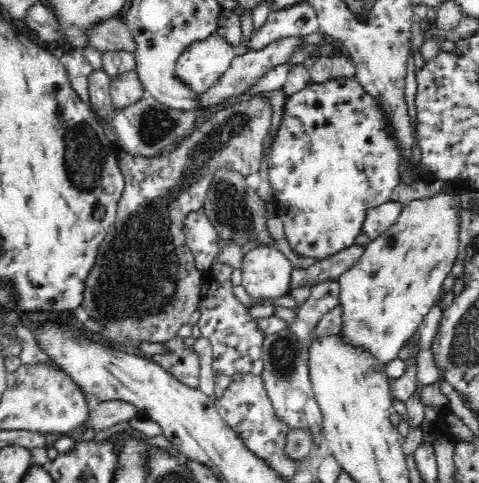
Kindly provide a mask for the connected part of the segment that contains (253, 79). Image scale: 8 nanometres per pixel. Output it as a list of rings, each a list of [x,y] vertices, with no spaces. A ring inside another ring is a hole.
[[[288,37],[281,38],[276,42],[272,42],[270,46],[266,46],[264,50],[258,50],[258,52],[247,52],[242,55],[236,55],[231,61],[228,70],[218,78],[218,80],[210,87],[208,90],[204,92],[197,93],[197,104],[202,107],[214,107],[216,104],[220,104],[220,102],[225,102],[230,98],[230,96],[238,96],[247,90],[250,90],[266,72],[272,70],[274,66],[278,66],[279,64],[284,64],[290,60],[290,56],[298,48],[300,48],[300,44],[302,42],[306,42],[307,40],[304,37],[296,38],[296,37]]]

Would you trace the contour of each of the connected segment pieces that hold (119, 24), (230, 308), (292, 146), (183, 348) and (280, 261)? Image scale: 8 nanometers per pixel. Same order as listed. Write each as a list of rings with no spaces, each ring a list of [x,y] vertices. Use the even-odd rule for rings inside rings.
[[[110,17],[92,23],[83,32],[87,36],[87,42],[93,48],[102,51],[117,51],[124,49],[133,52],[131,34],[121,17]]]
[[[213,262],[211,267],[204,271],[201,278],[201,291],[198,312],[200,319],[198,327],[202,338],[210,342],[214,353],[212,372],[214,377],[226,376],[230,379],[239,375],[252,375],[261,377],[263,372],[264,335],[256,327],[255,318],[250,315],[249,308],[238,301],[232,293],[230,279],[234,268],[227,264]]]
[[[340,76],[340,78],[326,80],[326,82],[316,82],[316,84],[310,82],[300,90],[294,91],[294,94],[285,96],[281,108],[283,109],[283,114],[280,128],[276,130],[276,136],[274,136],[274,142],[272,142],[271,151],[268,155],[268,178],[271,194],[273,194],[274,198],[274,210],[277,216],[282,217],[282,221],[285,222],[285,236],[290,248],[297,254],[302,253],[306,257],[312,257],[317,260],[323,259],[340,252],[343,248],[354,245],[356,237],[361,234],[361,222],[365,219],[365,212],[369,208],[391,201],[389,196],[392,194],[392,190],[402,183],[401,167],[402,162],[404,162],[402,143],[393,134],[393,128],[390,125],[390,121],[388,121],[388,115],[386,115],[386,109],[382,105],[382,99],[374,97],[372,93],[368,93],[366,87],[362,86],[356,76],[351,78]]]
[[[172,336],[170,340],[162,342],[164,352],[148,355],[148,361],[162,367],[167,374],[188,388],[198,388],[200,378],[200,362],[196,349],[186,344],[180,336]]]
[[[260,245],[247,252],[241,264],[242,282],[252,298],[278,298],[287,294],[292,266],[276,246]]]

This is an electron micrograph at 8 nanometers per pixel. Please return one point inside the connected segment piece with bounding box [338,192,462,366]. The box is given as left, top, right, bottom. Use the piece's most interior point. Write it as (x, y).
(386, 294)

